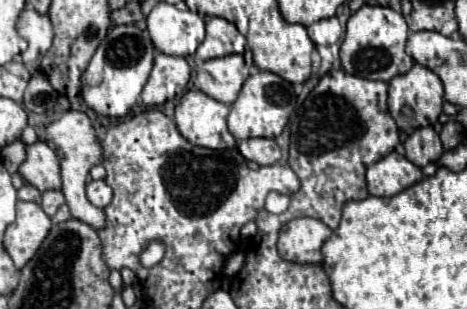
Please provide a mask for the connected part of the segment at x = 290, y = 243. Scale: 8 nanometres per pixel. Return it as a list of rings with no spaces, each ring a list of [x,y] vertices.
[[[293,218],[279,232],[279,256],[289,262],[321,262],[321,244],[331,234],[331,228],[317,218]]]

